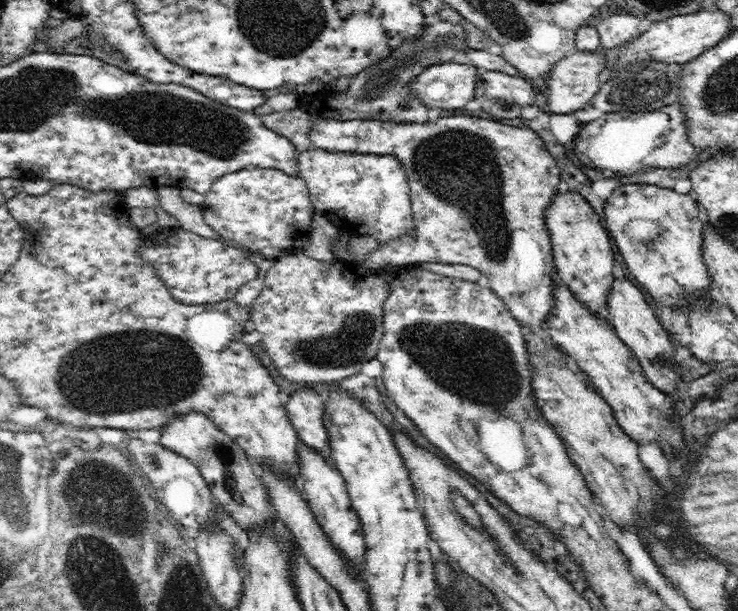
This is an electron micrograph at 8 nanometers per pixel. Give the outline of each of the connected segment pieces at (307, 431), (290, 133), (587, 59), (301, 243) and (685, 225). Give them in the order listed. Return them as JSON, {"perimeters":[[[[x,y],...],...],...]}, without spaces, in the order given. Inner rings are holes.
{"perimeters":[[[[304,386],[304,389],[294,391],[289,396],[285,407],[287,417],[299,435],[301,443],[316,449],[327,458],[330,467],[337,469],[335,461],[330,456],[328,433],[322,422],[324,404],[320,394],[311,386]]],[[[440,20],[432,25],[426,24],[418,36],[404,40],[386,59],[378,64],[366,66],[364,70],[351,77],[346,90],[341,92],[326,91],[308,97],[301,97],[294,110],[285,110],[261,116],[266,128],[286,137],[298,152],[313,148],[309,129],[314,120],[332,118],[339,122],[351,119],[373,119],[381,122],[424,123],[428,120],[429,108],[422,104],[418,95],[409,87],[409,82],[425,68],[433,64],[445,63],[462,58],[468,50],[466,31],[461,24]]],[[[599,50],[595,52],[573,51],[566,58],[558,61],[546,80],[547,105],[554,114],[574,113],[592,100],[599,90],[599,76],[606,68],[606,54]]],[[[256,167],[223,174],[206,192],[201,207],[206,224],[209,224],[221,238],[245,246],[251,252],[260,252],[268,260],[278,260],[288,253],[302,251],[310,242],[314,224],[311,218],[315,208],[310,202],[307,184],[303,178],[286,174],[282,170]]],[[[645,183],[616,187],[604,202],[608,233],[617,242],[628,269],[657,304],[676,308],[690,294],[717,293],[702,260],[702,226],[697,199],[693,194],[679,194],[672,188]]]]}

